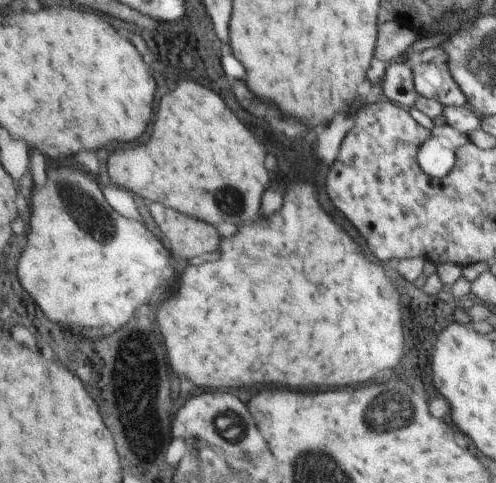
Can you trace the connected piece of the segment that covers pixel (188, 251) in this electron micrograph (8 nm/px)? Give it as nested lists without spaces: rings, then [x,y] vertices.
[[[156,202],[150,206],[150,212],[164,238],[168,238],[172,252],[176,250],[180,256],[190,260],[206,252],[210,254],[218,248],[218,230],[214,226],[184,216]]]

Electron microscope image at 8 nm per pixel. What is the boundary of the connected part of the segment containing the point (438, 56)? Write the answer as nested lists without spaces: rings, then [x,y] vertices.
[[[441,47],[428,48],[417,55],[416,61],[412,63],[416,92],[446,107],[466,107],[466,96],[452,78],[446,59]]]

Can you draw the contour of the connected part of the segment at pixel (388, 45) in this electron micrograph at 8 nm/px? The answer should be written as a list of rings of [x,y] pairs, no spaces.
[[[380,20],[374,58],[383,62],[399,59],[418,38],[418,32],[398,22]]]

